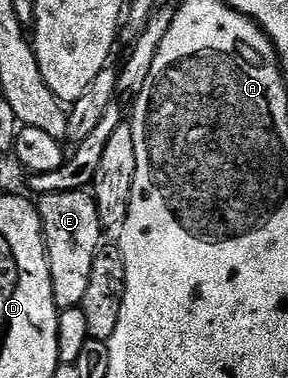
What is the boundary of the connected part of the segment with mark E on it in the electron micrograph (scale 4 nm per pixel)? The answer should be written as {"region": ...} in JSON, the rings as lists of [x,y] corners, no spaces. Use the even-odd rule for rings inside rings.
{"region":[[[87,191],[45,193],[38,198],[37,208],[47,244],[55,306],[61,311],[80,308],[85,299],[85,290],[89,287],[89,275],[93,271],[93,255],[97,255],[105,241],[105,230],[94,196]]]}

